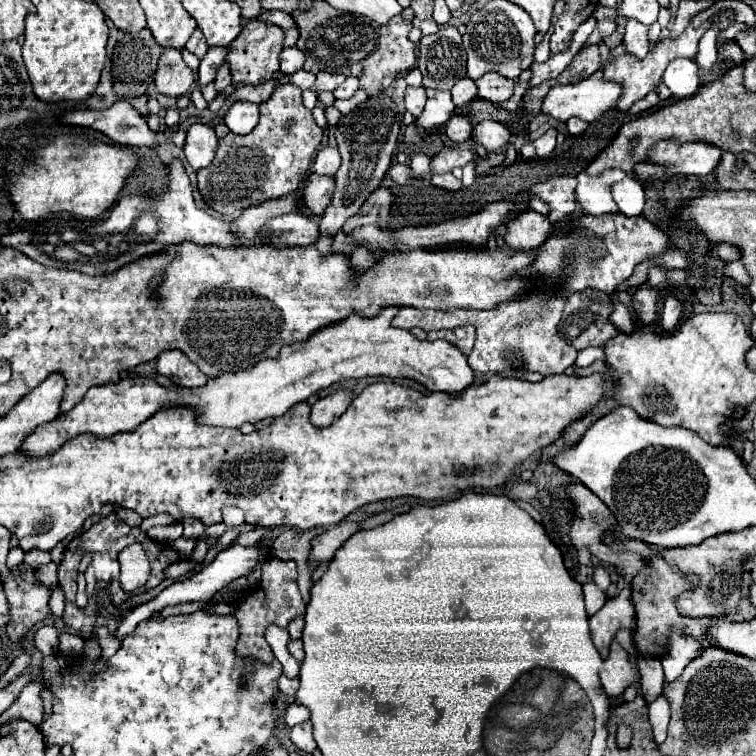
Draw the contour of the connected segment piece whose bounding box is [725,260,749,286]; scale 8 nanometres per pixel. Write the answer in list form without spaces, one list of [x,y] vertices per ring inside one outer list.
[[[739,260],[737,262],[727,262],[725,272],[727,272],[729,278],[735,278],[739,284],[743,284],[743,286],[749,284],[749,276],[745,274],[745,268],[743,268],[743,264],[739,264]]]

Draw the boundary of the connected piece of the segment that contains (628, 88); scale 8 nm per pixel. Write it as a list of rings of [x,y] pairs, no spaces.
[[[709,22],[709,24],[703,24],[701,28],[691,28],[691,26],[689,26],[689,28],[685,28],[685,32],[683,32],[679,38],[675,38],[675,40],[671,40],[671,38],[659,40],[659,42],[653,46],[653,50],[651,50],[643,60],[635,60],[635,62],[633,62],[633,56],[623,54],[623,56],[619,56],[615,62],[605,62],[605,64],[603,64],[605,78],[623,84],[623,94],[621,94],[621,98],[619,98],[619,102],[617,102],[617,108],[623,110],[623,112],[627,112],[629,106],[631,106],[635,100],[639,100],[639,98],[643,98],[645,94],[649,94],[649,92],[661,82],[661,76],[663,76],[663,72],[665,72],[665,68],[667,68],[667,64],[669,64],[671,60],[681,58],[681,56],[693,60],[695,54],[697,54],[697,42],[699,42],[699,38],[703,36],[703,32],[705,32],[709,26],[711,26],[711,22]]]

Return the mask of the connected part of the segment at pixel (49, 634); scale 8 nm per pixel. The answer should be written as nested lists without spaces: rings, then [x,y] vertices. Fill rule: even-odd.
[[[51,624],[41,626],[35,636],[33,642],[37,642],[37,650],[41,650],[45,656],[49,654],[57,654],[57,630]]]

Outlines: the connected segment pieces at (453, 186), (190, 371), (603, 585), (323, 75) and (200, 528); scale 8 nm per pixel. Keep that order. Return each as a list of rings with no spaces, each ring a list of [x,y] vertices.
[[[451,172],[449,174],[443,174],[443,176],[431,174],[431,184],[433,186],[439,186],[439,188],[445,188],[445,190],[459,190],[459,188],[463,188],[461,180],[457,180]]]
[[[167,350],[161,352],[157,356],[157,372],[161,376],[167,376],[169,380],[173,380],[179,386],[187,386],[187,388],[199,388],[203,384],[207,384],[207,376],[203,376],[203,372],[179,350]]]
[[[595,567],[592,577],[598,587],[603,591],[606,591],[611,584],[609,572],[602,567]]]
[[[319,72],[317,74],[317,80],[313,84],[313,90],[321,92],[321,90],[327,90],[327,92],[333,92],[337,86],[341,86],[345,80],[343,74],[333,74],[333,72]]]
[[[185,518],[185,520],[183,520],[183,526],[185,526],[183,538],[189,538],[189,540],[197,540],[197,538],[201,538],[203,532],[205,532],[205,526],[199,524],[199,520],[195,520],[195,518]]]

